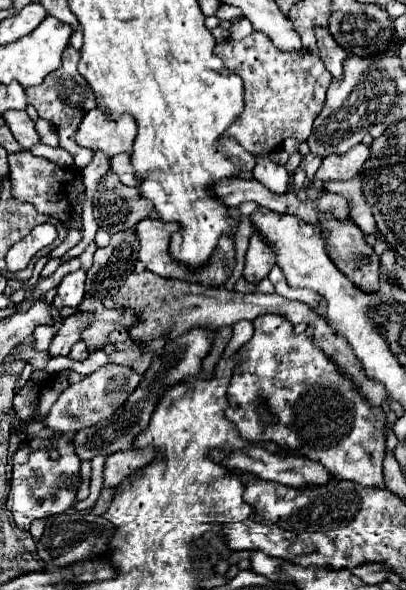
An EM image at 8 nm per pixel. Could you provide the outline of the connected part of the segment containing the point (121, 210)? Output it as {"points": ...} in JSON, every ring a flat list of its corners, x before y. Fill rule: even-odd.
{"points":[[107,172,93,196,95,220,111,234,135,228,153,210,153,202,145,200,137,188,119,186,117,180,113,172]]}

